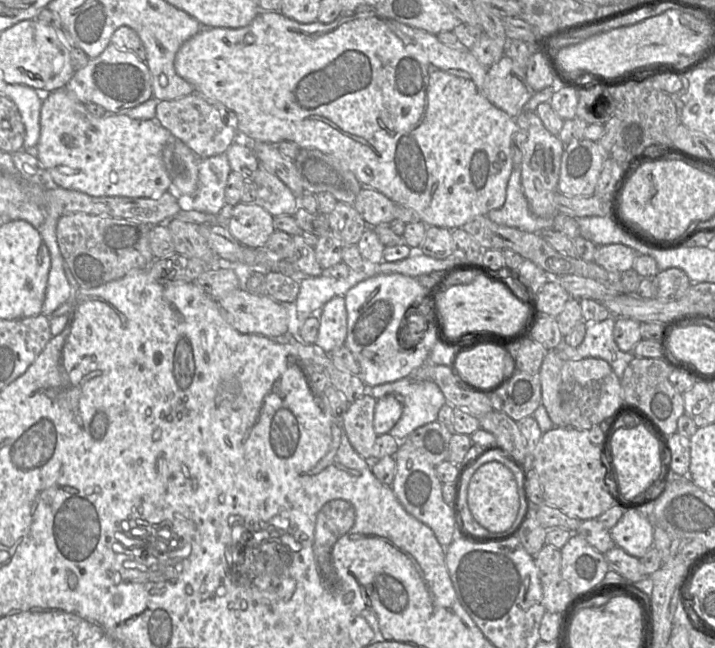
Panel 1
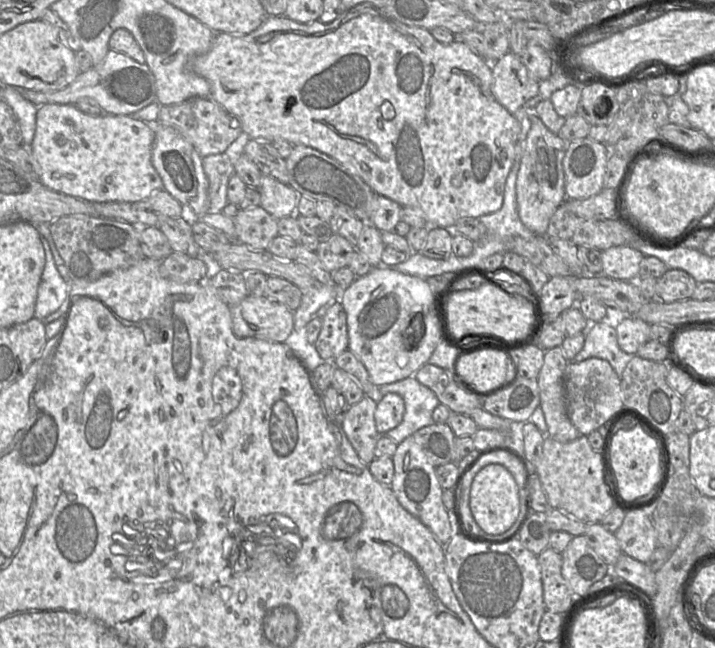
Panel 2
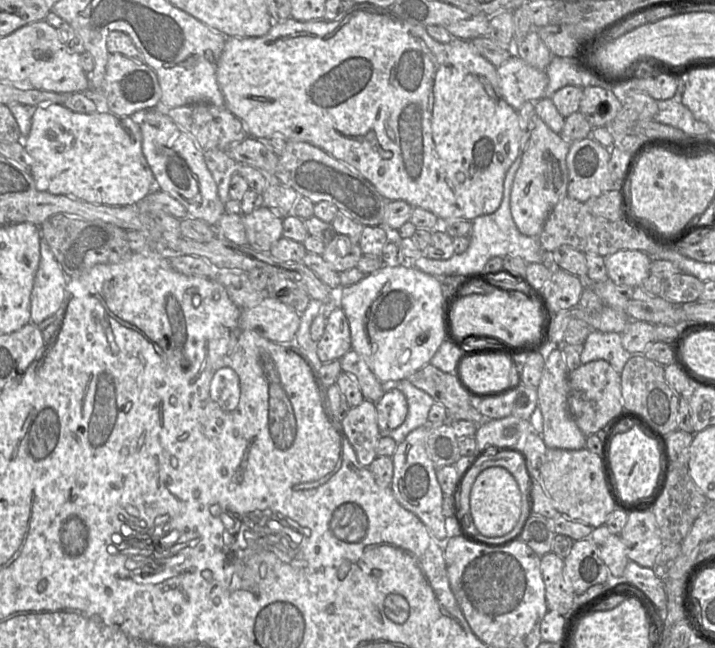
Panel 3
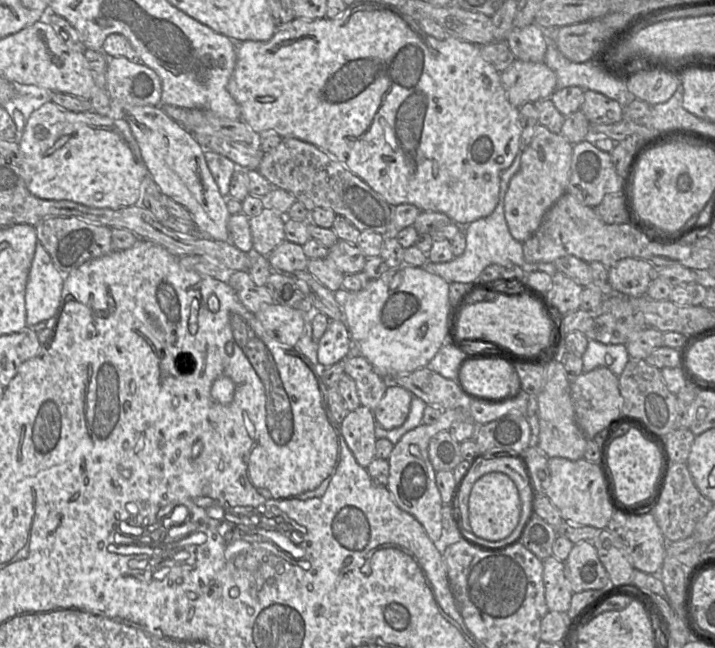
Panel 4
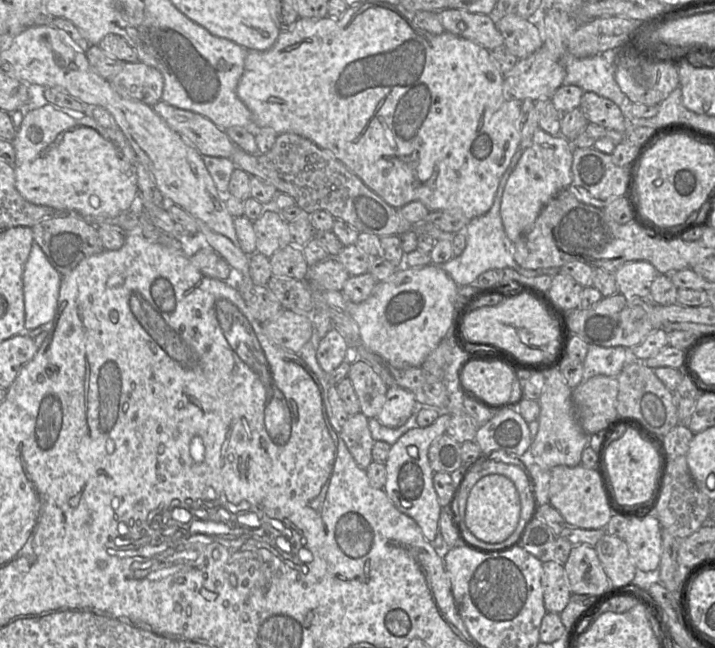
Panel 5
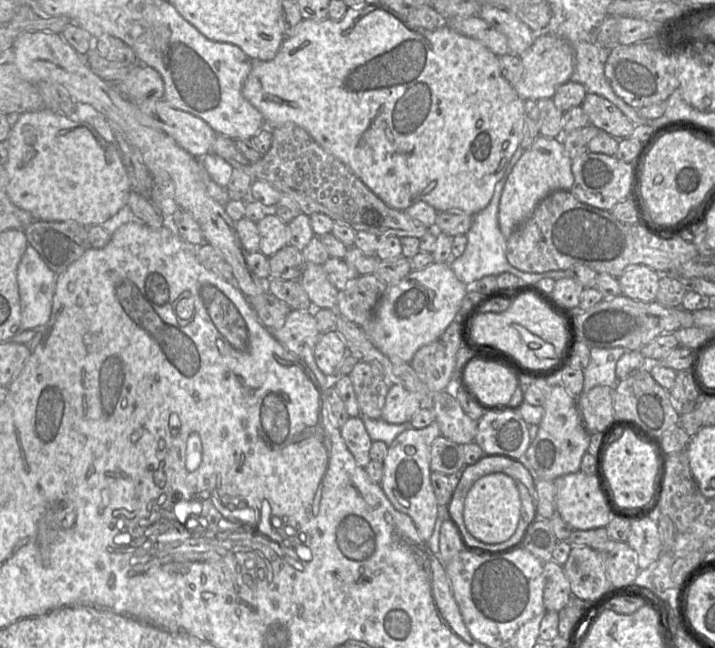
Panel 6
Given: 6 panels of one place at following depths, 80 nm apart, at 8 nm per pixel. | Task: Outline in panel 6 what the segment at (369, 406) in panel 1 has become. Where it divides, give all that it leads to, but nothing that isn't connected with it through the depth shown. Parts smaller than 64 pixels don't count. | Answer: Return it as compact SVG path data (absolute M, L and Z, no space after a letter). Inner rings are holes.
M350 417L339 429L349 452L356 463L364 469L371 460L369 450L372 440L365 429L362 419L360 417Z

